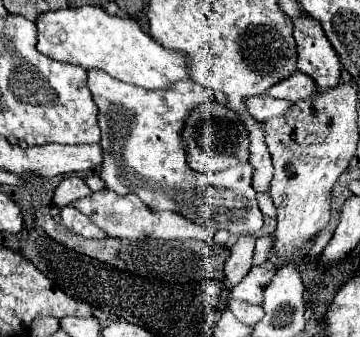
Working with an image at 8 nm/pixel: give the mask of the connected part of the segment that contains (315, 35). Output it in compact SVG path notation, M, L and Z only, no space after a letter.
M298 17L292 23L298 45L298 69L308 73L322 91L338 87L342 81L342 65L320 23L312 17Z

